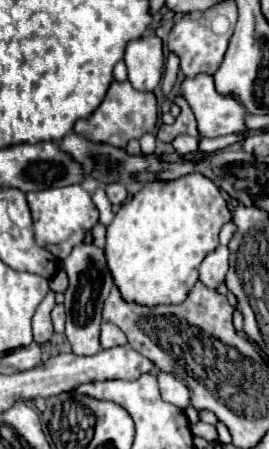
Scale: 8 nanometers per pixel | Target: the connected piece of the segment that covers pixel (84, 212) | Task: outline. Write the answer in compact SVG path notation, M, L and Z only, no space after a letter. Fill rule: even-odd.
M81 184L27 192L27 202L33 216L37 244L53 252L53 256L57 256L59 260L65 260L65 256L69 256L69 252L77 244L81 244L85 240L85 234L99 222L99 210L95 208L89 192L81 188Z

